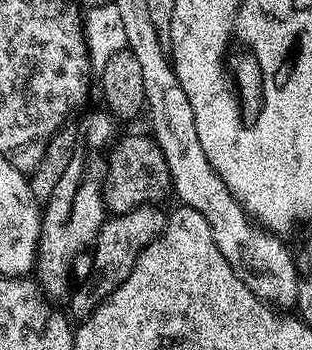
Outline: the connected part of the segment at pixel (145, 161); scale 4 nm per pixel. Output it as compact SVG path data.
M126 134L123 138L121 135L108 151L102 202L111 215L127 214L147 204L162 204L166 197L171 197L172 183L164 152L153 137L143 134Z

